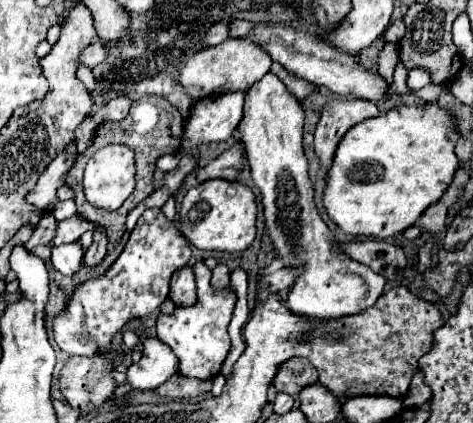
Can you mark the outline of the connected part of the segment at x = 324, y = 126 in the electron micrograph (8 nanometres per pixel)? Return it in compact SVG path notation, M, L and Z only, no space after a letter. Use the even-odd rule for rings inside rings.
M331 100L321 110L321 120L315 128L315 154L319 164L329 170L337 144L355 124L379 116L379 108L369 100Z

